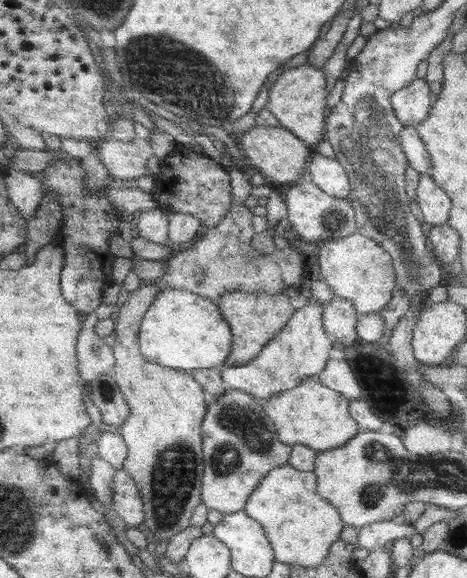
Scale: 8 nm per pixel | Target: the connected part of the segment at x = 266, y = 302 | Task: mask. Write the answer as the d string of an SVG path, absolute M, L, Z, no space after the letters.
M232 291L220 298L220 311L234 332L234 345L223 367L242 367L258 357L263 347L284 329L285 323L292 317L295 308L290 304L286 293L270 295L268 293L244 293Z

